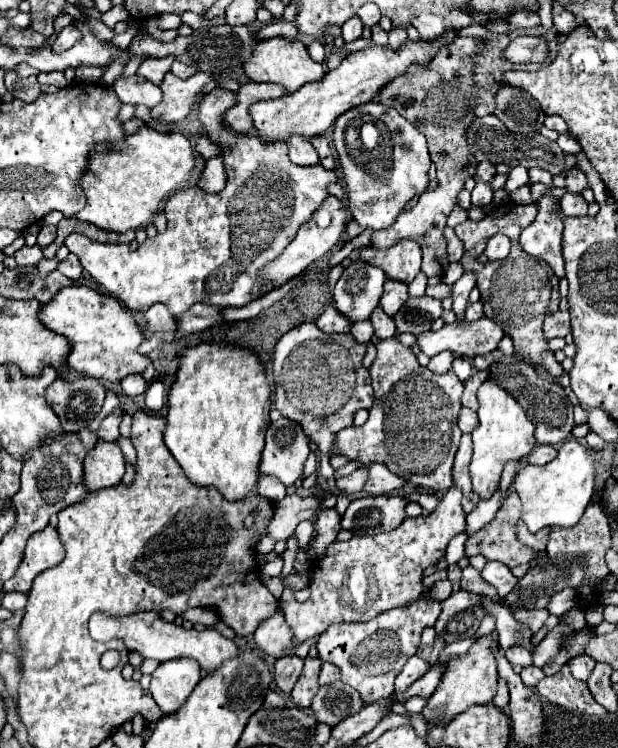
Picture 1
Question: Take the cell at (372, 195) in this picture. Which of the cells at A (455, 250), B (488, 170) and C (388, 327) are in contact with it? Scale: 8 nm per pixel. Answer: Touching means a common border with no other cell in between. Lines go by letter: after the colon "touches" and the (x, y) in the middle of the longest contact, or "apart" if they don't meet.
A: apart
B: apart
C: apart

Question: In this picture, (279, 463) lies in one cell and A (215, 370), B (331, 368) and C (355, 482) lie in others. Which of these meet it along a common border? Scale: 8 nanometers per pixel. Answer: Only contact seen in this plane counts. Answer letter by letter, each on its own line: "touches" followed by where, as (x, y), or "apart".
A: touches (263, 447)
B: touches (299, 425)
C: apart

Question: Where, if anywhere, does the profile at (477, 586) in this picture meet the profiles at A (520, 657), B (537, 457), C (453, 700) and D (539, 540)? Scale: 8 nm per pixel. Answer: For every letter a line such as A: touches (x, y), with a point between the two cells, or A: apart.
A: apart
B: apart
C: apart
D: apart

